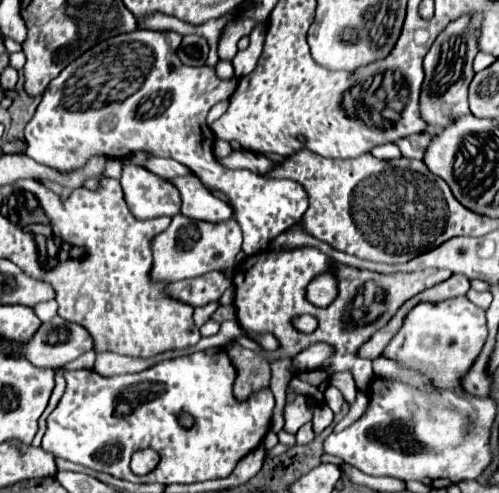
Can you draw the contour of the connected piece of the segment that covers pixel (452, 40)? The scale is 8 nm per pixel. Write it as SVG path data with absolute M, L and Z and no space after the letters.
M462 16L450 22L442 34L432 44L430 52L424 58L424 84L420 94L420 114L422 120L436 128L450 126L456 118L470 114L468 108L468 84L474 76L472 60L478 54L478 24L472 16Z

